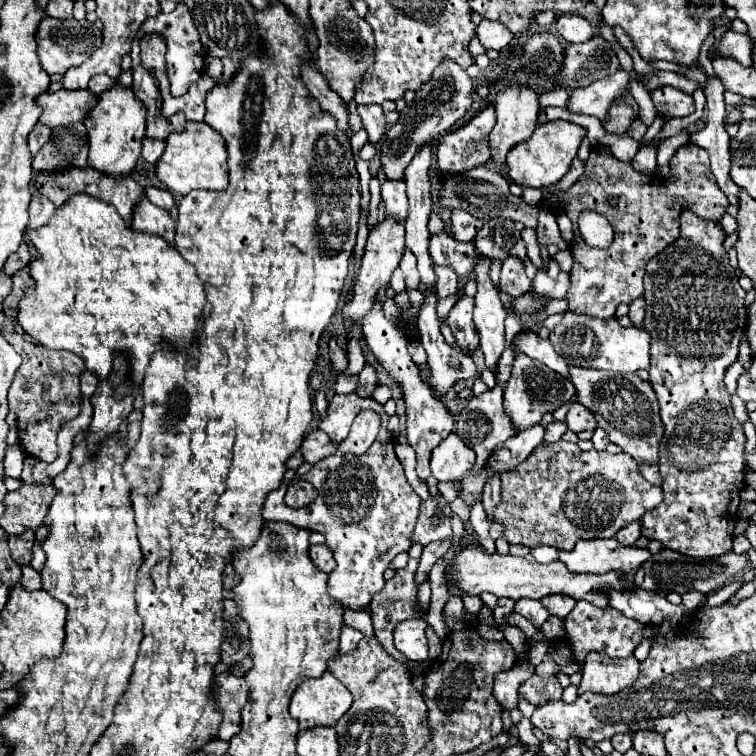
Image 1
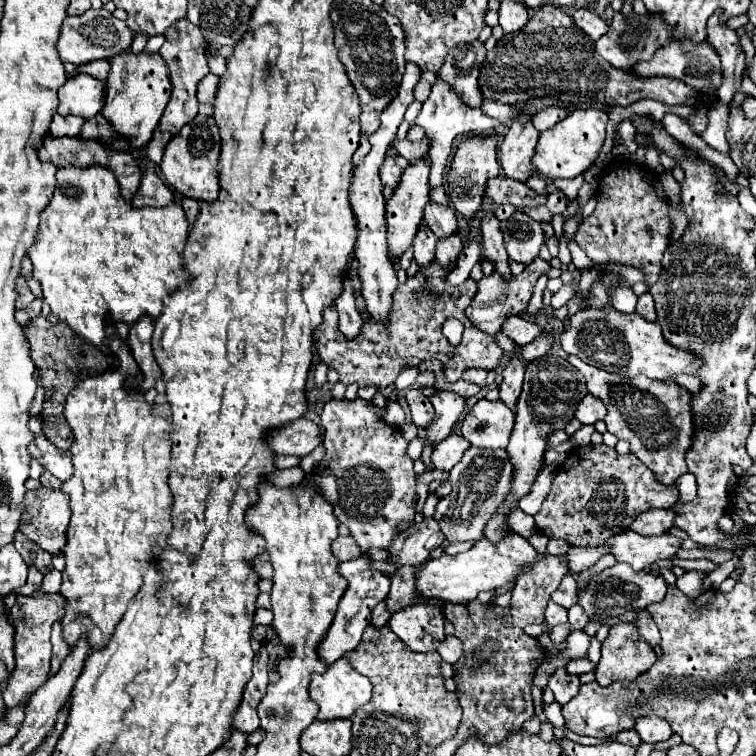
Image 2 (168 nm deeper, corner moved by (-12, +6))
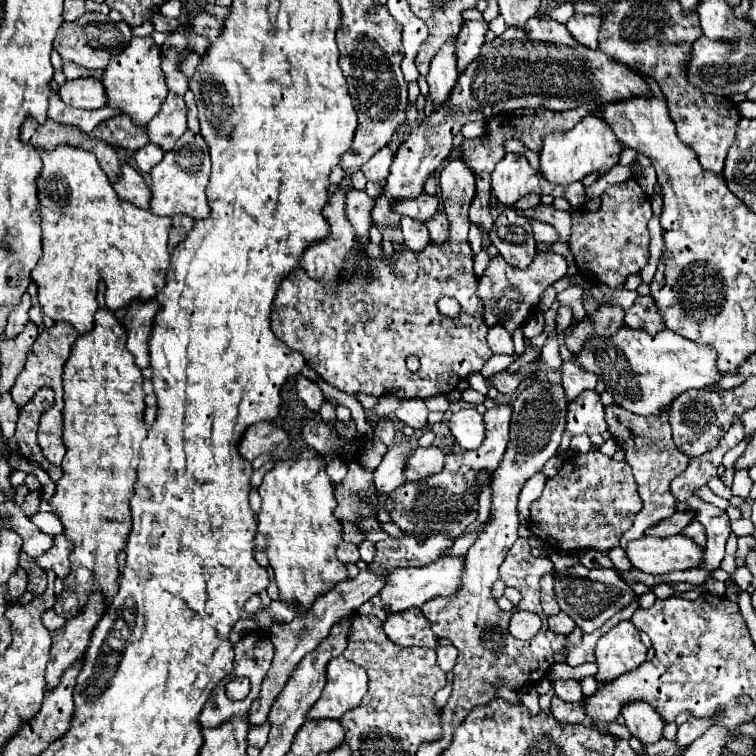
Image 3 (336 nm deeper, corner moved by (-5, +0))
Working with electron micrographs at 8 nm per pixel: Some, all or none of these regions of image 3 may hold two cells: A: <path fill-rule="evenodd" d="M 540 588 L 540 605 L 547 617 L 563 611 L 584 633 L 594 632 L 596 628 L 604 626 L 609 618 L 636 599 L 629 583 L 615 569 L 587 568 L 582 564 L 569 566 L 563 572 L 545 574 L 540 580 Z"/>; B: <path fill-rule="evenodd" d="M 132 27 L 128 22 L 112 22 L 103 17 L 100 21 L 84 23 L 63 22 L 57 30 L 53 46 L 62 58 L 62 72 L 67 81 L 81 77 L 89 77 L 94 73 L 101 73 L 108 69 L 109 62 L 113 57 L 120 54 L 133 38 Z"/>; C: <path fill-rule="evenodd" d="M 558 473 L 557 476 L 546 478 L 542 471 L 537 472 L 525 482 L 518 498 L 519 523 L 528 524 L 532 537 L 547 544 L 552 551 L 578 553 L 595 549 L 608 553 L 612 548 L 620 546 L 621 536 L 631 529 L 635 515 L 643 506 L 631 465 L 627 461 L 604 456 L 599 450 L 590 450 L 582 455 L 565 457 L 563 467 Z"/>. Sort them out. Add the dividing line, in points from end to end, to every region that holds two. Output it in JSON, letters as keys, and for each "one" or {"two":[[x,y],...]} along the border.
{"A":{"two":[[552,573],[553,597],[561,610]]},"B":{"two":[[62,61],[68,59],[94,72]]},"C":{"two":[[546,478],[542,492],[530,504],[528,523]]}}

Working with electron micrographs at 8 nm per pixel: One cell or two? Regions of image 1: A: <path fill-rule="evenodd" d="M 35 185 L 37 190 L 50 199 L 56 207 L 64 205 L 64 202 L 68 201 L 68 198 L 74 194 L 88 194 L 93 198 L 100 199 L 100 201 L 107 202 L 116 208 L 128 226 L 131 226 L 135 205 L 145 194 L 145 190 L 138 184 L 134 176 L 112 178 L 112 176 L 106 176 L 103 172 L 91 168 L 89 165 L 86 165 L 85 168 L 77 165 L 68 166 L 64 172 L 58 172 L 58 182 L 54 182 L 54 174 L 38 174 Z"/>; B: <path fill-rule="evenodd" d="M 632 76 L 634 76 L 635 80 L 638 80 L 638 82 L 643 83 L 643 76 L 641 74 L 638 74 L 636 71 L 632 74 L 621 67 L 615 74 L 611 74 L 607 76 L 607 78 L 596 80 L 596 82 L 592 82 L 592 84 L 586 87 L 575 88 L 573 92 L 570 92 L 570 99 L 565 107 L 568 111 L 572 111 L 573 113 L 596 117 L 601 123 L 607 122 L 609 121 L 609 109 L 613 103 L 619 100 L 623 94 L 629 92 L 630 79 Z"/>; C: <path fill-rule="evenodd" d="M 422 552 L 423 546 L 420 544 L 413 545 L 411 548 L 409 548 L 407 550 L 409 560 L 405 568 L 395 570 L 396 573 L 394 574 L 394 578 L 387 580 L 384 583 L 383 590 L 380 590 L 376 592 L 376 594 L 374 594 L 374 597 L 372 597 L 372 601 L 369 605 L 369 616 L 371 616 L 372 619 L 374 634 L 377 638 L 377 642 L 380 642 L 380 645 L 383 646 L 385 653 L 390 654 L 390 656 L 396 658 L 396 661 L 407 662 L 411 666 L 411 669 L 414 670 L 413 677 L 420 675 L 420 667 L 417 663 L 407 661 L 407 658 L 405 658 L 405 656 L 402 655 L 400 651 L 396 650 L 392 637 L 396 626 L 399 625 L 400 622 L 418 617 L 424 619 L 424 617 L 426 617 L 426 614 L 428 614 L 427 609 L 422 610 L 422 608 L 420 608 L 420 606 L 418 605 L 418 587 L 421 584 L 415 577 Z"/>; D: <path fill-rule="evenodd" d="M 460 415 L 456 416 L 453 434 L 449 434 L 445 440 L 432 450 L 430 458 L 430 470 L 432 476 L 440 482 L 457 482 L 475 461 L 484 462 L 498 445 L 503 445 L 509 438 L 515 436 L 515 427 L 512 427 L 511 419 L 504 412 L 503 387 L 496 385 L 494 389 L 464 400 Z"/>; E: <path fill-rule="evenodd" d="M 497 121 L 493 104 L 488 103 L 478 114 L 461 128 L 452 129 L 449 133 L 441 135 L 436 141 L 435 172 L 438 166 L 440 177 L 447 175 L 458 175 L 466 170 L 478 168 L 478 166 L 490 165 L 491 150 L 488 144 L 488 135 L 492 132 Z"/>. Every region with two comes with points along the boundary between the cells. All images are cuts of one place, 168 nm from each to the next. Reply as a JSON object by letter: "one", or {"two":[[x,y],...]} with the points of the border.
{"A":"one","B":"one","C":"one","D":{"two":[[453,434],[455,433],[465,443],[475,454],[476,459]]},"E":"one"}

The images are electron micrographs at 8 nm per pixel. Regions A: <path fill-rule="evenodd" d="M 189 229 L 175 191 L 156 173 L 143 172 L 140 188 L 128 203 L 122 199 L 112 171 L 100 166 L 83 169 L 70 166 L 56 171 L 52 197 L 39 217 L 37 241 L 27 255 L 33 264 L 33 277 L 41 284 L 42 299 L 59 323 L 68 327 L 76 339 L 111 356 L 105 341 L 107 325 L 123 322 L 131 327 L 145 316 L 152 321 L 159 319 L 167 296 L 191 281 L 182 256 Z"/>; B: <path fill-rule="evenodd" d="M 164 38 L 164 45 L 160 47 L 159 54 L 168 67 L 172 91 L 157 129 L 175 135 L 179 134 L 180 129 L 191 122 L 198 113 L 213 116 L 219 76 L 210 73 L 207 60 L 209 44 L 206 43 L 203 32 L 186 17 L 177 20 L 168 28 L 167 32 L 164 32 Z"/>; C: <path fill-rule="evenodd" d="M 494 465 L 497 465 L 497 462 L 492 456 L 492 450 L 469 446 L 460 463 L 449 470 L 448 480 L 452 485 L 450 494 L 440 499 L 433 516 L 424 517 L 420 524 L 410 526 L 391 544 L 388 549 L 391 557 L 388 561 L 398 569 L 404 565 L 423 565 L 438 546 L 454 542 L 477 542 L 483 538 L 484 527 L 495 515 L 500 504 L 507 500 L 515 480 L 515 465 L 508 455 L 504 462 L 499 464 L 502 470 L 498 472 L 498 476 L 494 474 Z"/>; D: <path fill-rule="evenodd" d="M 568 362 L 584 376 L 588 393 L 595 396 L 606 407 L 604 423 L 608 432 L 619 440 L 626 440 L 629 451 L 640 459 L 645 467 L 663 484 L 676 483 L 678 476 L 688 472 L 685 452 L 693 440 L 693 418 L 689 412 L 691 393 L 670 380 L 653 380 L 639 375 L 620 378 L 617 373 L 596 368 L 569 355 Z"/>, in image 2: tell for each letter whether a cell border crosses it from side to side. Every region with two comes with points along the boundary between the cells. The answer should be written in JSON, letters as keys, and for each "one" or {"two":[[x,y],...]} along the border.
{"A":{"two":[[176,198],[171,204],[162,206],[136,207],[130,205]]},"B":{"two":[[209,73],[196,86],[199,112]]},"C":{"two":[[433,515],[439,529],[444,534],[446,543]]},"D":"one"}

